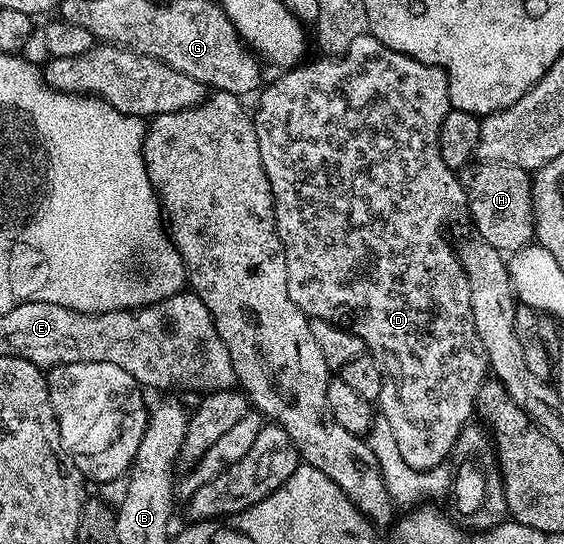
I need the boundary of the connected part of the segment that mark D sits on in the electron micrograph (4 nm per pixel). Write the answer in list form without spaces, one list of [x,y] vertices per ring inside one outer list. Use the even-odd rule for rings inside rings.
[[[369,35],[355,39],[352,47],[348,47],[348,51],[342,56],[322,60],[326,61],[314,61],[311,65],[300,63],[279,72],[282,74],[266,90],[263,88],[257,94],[258,110],[253,110],[252,113],[260,159],[266,178],[270,180],[270,191],[274,195],[274,223],[286,249],[288,295],[292,303],[300,307],[300,311],[310,315],[315,312],[314,289],[339,289],[342,293],[351,289],[346,301],[350,304],[350,317],[354,320],[352,332],[366,344],[369,356],[376,359],[382,372],[382,390],[376,402],[381,420],[386,421],[388,427],[392,427],[396,447],[400,447],[400,455],[404,455],[404,463],[408,463],[408,467],[419,471],[434,471],[445,457],[449,458],[453,454],[458,436],[475,416],[478,392],[488,380],[486,352],[480,335],[476,335],[466,272],[462,270],[462,262],[455,246],[453,249],[442,234],[442,224],[457,209],[466,209],[466,192],[462,189],[459,174],[444,163],[439,145],[442,120],[452,108],[450,80],[446,78],[443,69],[420,63],[400,51],[392,51],[392,47],[384,47],[380,39]]]

